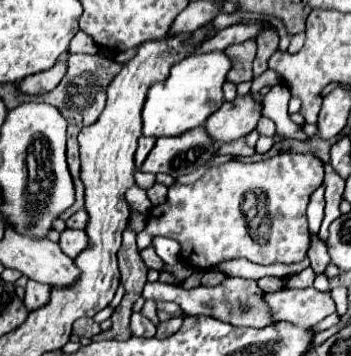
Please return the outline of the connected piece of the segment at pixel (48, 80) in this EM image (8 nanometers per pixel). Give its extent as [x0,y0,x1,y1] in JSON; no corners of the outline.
[17,60,67,94]

